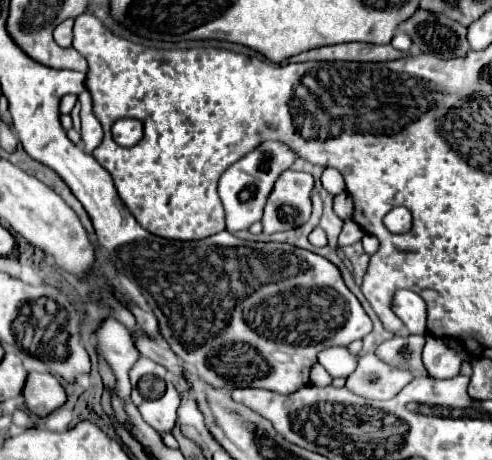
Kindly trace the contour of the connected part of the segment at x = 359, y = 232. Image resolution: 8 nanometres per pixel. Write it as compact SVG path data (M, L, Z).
M353 220L344 222L344 226L338 238L338 246L347 246L356 243L365 235L364 230Z

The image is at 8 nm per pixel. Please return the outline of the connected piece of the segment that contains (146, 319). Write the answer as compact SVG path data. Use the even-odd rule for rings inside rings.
M131 306L133 316L137 318L137 326L141 332L147 332L149 336L159 336L159 328L157 328L157 320L151 312L143 312L139 306Z

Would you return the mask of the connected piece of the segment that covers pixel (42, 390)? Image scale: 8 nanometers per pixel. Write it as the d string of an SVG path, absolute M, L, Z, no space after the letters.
M29 372L21 396L25 398L25 406L29 408L29 412L39 418L63 406L67 400L61 382L49 372Z

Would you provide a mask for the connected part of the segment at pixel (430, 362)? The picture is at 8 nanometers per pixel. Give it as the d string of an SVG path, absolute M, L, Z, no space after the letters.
M427 336L423 348L423 364L431 378L453 378L459 374L461 364L469 362L471 356L467 352L457 352L449 348L441 338Z

